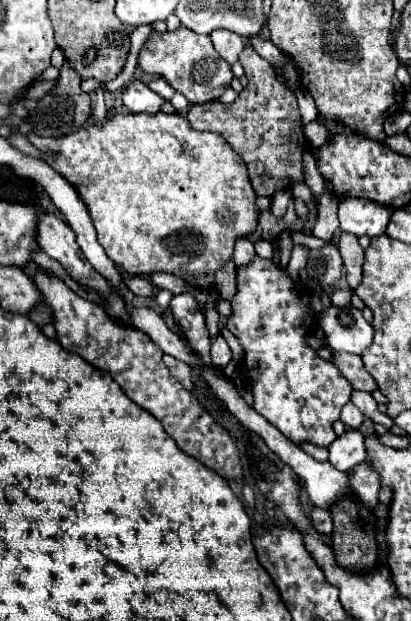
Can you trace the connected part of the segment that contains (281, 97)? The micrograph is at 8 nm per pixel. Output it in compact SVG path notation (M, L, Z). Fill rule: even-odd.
M245 46L239 54L245 76L249 80L247 88L237 96L233 104L207 102L191 106L187 120L195 130L219 132L227 138L235 152L239 152L249 168L249 178L257 196L273 196L279 186L293 186L303 180L301 156L305 152L303 124L297 108L295 94L283 86L273 66L263 60L251 46Z

